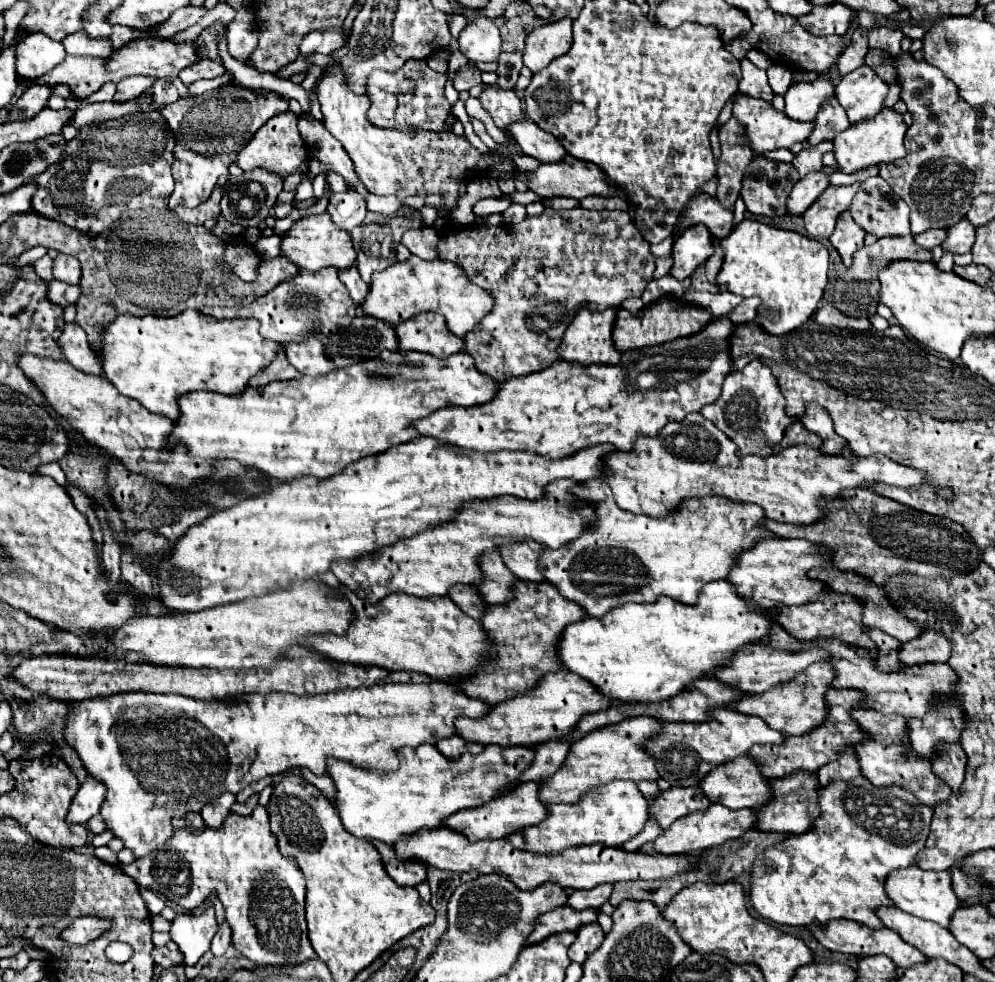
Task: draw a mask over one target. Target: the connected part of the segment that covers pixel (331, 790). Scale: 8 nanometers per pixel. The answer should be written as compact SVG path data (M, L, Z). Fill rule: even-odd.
M303 769L303 779L309 781L311 785L315 785L325 797L329 797L329 799L333 801L333 797L335 797L335 787L333 787L333 781L331 781L329 775L317 777L317 775L313 775L309 769Z

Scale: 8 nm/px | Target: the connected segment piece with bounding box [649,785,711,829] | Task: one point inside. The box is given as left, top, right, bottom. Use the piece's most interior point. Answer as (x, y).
(668, 806)

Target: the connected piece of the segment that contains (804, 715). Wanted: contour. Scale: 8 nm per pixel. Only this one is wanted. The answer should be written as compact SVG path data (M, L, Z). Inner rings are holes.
M815 663L797 673L791 681L769 689L767 693L757 693L757 695L743 695L741 699L735 699L731 703L733 709L745 715L755 715L761 717L771 729L783 733L783 735L799 735L799 733L809 733L809 729L815 729L819 721L827 715L827 705L823 701L823 693L831 689L833 681L833 669L829 663Z

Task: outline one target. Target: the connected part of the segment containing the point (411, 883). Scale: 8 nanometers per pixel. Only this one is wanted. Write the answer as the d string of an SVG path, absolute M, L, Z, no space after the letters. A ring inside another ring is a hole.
M405 865L403 871L391 871L393 881L401 887L415 887L421 881L425 881L427 877L427 867L425 865Z

